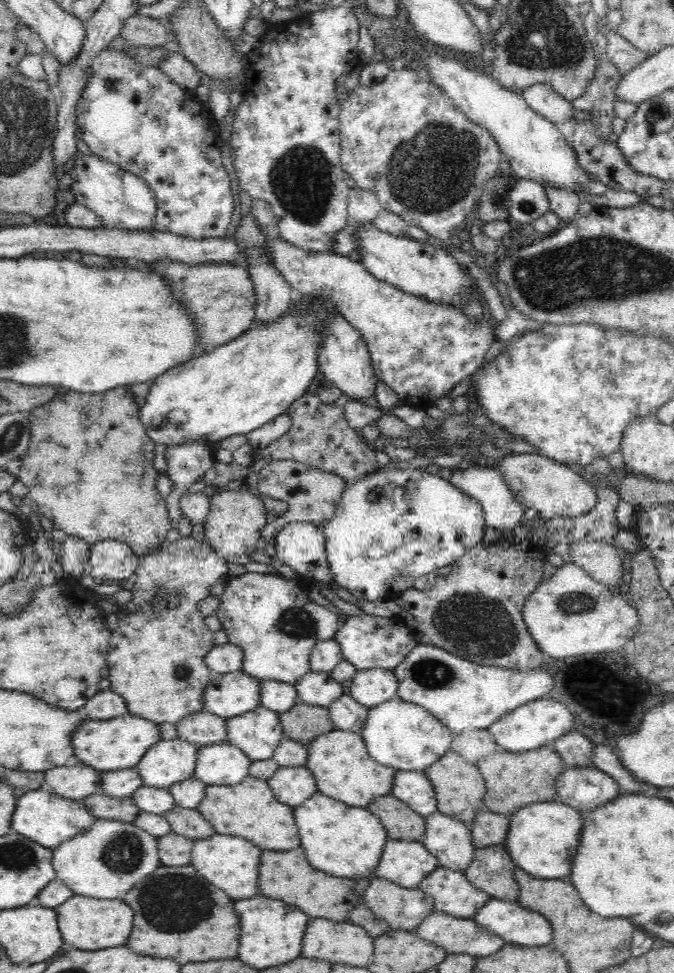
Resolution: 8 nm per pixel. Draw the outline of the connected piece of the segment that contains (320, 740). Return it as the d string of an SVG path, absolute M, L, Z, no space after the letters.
M334 729L318 736L308 747L309 759L306 766L314 773L320 793L359 807L367 807L377 798L392 794L393 780L398 770L376 762L370 756L362 734Z

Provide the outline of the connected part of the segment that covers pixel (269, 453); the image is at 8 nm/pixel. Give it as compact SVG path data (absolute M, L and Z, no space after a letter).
M306 393L287 410L286 416L290 417L290 426L266 449L256 450L254 463L249 467L249 474L244 479L246 490L258 497L268 511L273 510L277 517L286 510L286 502L265 496L257 488L258 476L267 463L285 459L302 462L321 470L337 473L349 482L348 485L380 468L375 450L362 436L360 429L353 429L346 422L344 406L336 406L334 403L325 404L317 394Z

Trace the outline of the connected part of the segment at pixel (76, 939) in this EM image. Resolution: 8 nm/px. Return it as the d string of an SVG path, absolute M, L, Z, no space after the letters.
M74 895L57 908L58 922L64 940L82 950L100 950L128 943L134 928L134 910L122 898L106 900Z

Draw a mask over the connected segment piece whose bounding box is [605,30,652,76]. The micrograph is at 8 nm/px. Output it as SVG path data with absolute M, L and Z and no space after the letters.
M616 30L605 33L608 39L607 55L614 66L626 76L646 59L652 58L650 53L646 53L635 48L628 40L624 39Z

